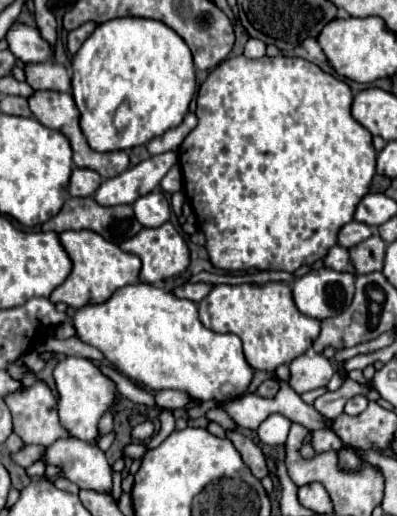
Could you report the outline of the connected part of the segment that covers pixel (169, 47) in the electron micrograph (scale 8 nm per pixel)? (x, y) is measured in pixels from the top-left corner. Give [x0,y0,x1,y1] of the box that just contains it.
[72,17,197,151]

